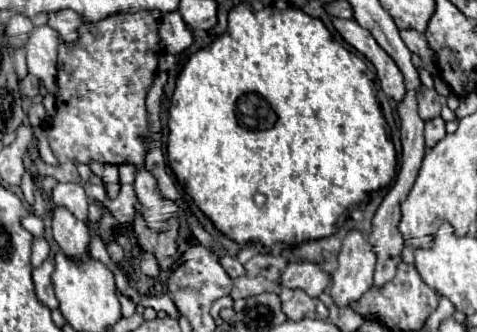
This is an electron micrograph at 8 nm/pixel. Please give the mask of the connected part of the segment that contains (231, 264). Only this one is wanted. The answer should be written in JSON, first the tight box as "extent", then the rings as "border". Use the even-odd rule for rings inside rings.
{"extent":[220,255,246,279],"border":[[[220,255],[220,259],[224,259],[224,269],[228,271],[228,275],[232,275],[232,279],[238,279],[238,277],[242,277],[246,273],[246,269],[244,269],[244,265],[240,261],[236,261],[236,259],[228,257],[228,255]]]}

